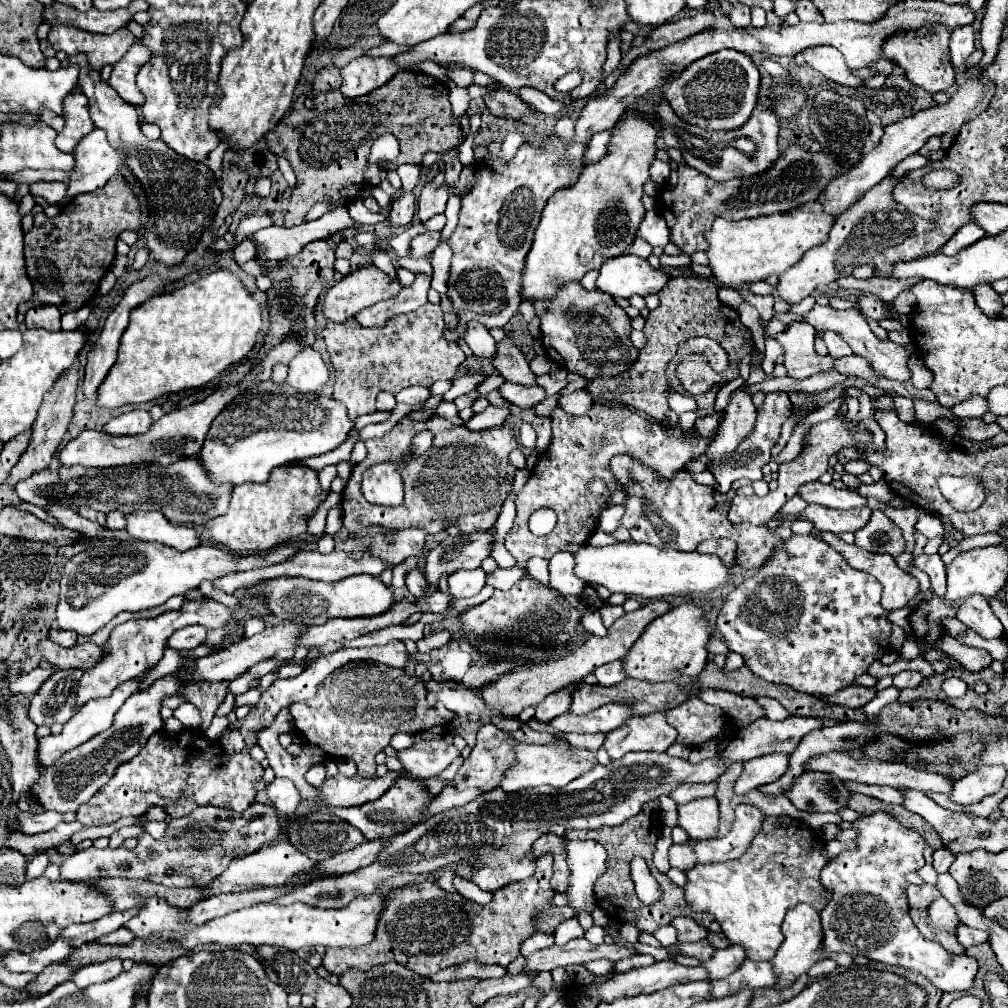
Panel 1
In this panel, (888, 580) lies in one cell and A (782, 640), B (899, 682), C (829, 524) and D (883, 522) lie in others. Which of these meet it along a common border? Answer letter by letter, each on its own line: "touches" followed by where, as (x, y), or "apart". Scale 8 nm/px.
A: touches (858, 569)
B: apart
C: touches (830, 531)
D: touches (873, 551)

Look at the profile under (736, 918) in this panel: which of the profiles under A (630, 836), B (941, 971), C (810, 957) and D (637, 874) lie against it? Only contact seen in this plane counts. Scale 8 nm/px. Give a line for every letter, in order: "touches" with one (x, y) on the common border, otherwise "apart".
A: touches (693, 909)
B: touches (823, 885)
C: touches (783, 921)
D: apart

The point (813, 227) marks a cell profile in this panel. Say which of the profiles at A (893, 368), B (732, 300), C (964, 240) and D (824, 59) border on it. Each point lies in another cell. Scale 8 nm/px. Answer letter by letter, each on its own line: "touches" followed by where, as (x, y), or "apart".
A: apart
B: touches (728, 286)
C: apart
D: apart

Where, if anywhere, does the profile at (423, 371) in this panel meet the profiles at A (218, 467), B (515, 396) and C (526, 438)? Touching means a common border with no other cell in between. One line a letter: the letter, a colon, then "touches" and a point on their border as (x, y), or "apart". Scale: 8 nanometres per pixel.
A: touches (344, 405)
B: apart
C: apart

